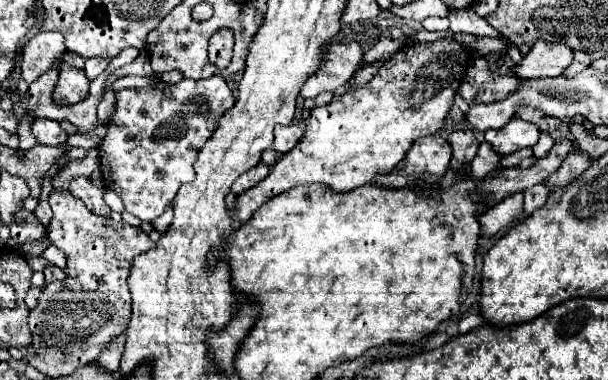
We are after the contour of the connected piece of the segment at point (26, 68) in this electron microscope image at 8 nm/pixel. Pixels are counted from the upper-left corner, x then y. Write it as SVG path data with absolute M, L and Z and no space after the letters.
M37 32L21 48L21 78L25 82L35 82L51 62L61 62L65 54L63 36L55 32Z

